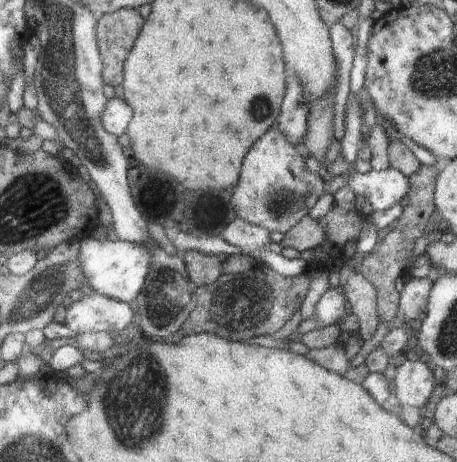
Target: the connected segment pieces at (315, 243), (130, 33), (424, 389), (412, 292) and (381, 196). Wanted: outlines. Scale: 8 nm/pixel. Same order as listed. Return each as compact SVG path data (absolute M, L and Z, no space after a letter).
M304 216L290 231L285 232L279 244L282 248L289 246L299 251L318 250L325 241L324 238L326 230L318 224L318 221L310 216Z
M124 8L99 16L98 36L105 71L104 80L112 86L124 84L124 64L130 56L146 20L139 10Z
M407 360L396 367L394 388L400 406L412 406L420 410L420 406L428 402L434 390L434 378L426 366L426 361Z
M433 275L421 279L412 277L408 280L399 293L399 309L395 319L397 326L407 324L410 320L423 321L426 318L428 300L432 287L435 286L433 282Z
M389 167L386 170L372 169L368 173L353 173L347 170L329 180L328 193L333 194L348 186L354 194L367 198L373 212L384 212L398 204L410 190L409 180L399 170Z

